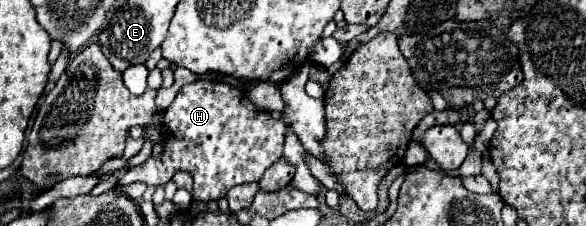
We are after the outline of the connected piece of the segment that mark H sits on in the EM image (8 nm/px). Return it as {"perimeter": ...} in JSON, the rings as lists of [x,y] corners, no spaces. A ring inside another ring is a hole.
{"perimeter":[[[197,81],[183,85],[175,101],[163,115],[165,145],[157,157],[151,155],[145,163],[125,171],[118,186],[143,181],[148,186],[166,184],[176,171],[193,175],[193,199],[211,201],[223,197],[231,187],[259,181],[267,167],[271,167],[283,153],[285,123],[275,121],[267,111],[257,109],[247,93],[229,87],[227,83]]]}

